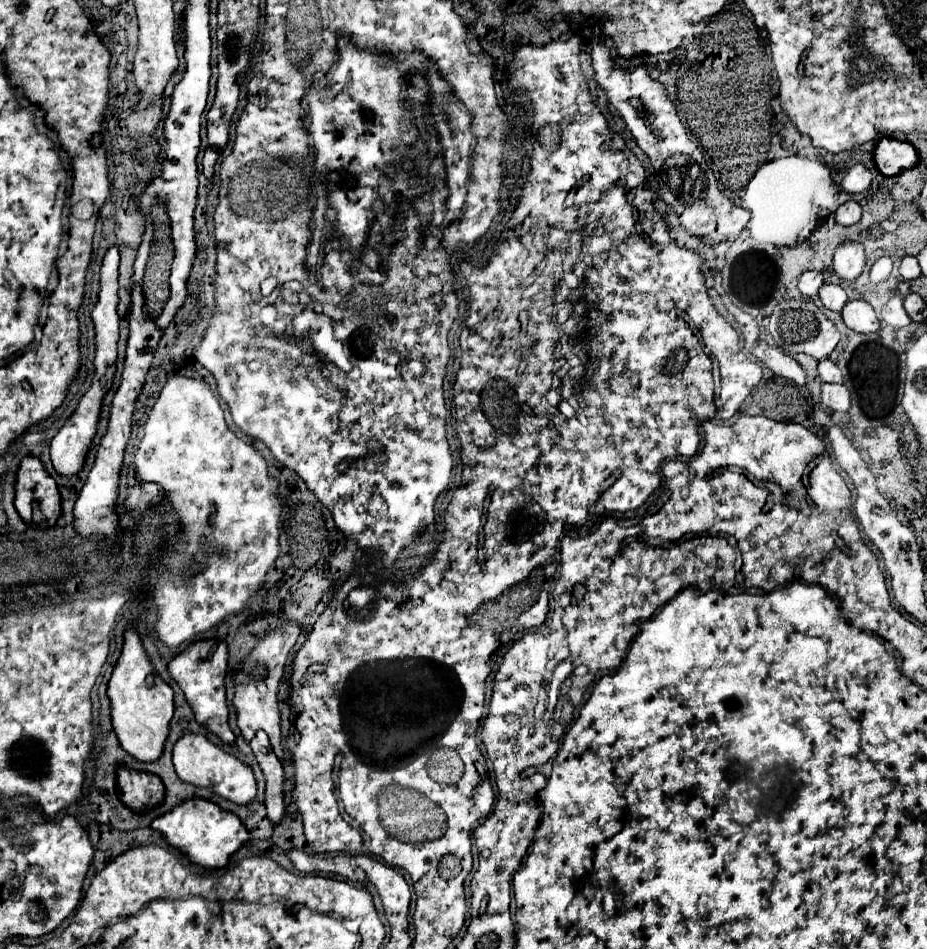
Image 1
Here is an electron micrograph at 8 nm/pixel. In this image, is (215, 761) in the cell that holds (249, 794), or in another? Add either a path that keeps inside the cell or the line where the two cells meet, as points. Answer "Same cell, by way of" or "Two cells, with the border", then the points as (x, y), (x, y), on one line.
Same cell, by way of (240, 769)

